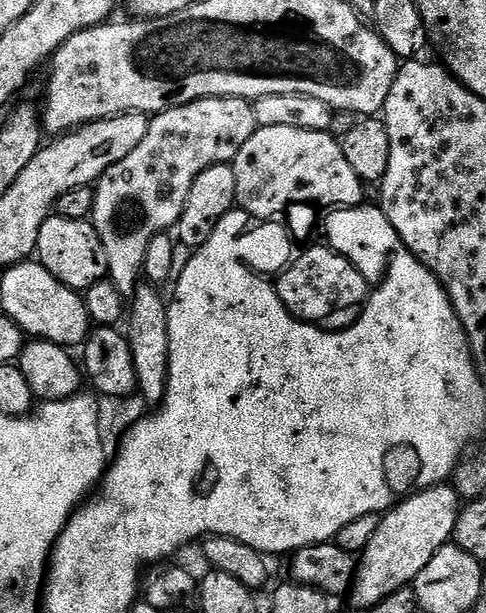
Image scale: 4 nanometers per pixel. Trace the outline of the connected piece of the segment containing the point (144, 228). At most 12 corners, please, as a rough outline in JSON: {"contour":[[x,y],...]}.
{"contour":[[246,100],[154,115],[94,183],[89,226],[106,277],[134,295],[149,244],[193,180],[234,163]]}

